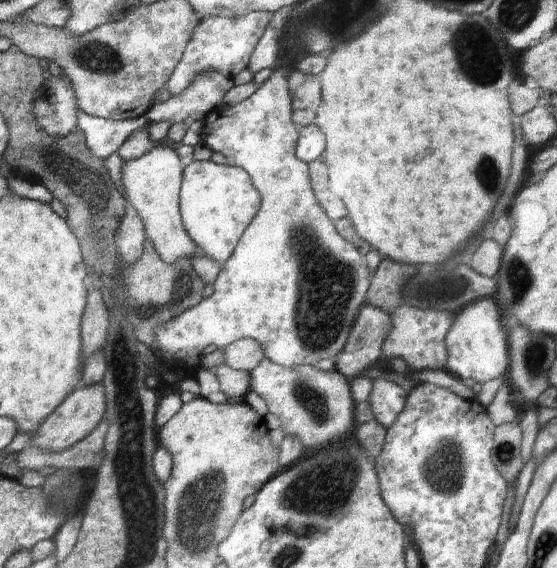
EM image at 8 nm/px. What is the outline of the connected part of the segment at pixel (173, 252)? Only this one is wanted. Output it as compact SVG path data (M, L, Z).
M157 144L152 150L137 159L127 160L122 168L122 192L129 204L129 210L136 212L143 220L147 238L155 251L168 264L187 258L199 252L195 241L188 236L186 226L180 222L178 212L178 190L183 179L183 166L178 153L170 146Z

